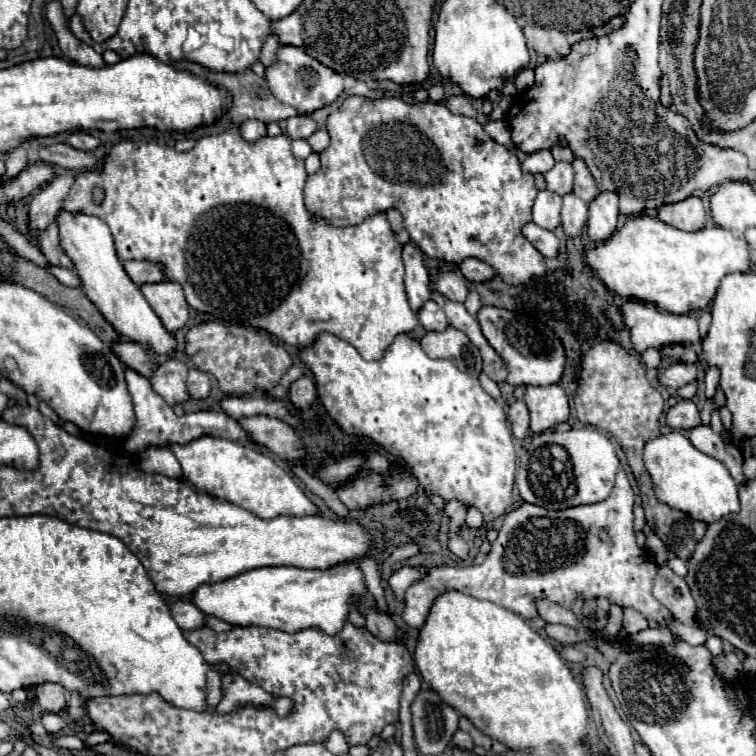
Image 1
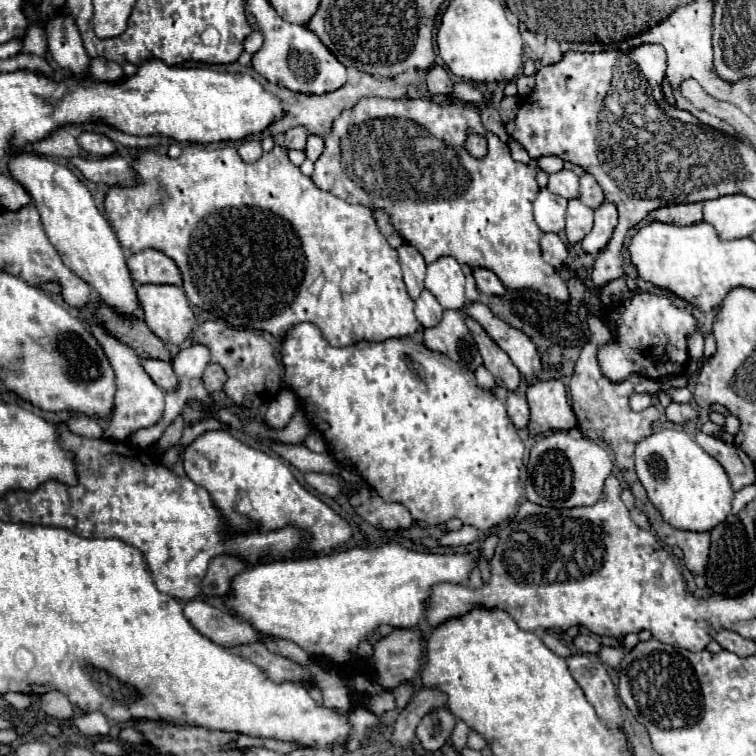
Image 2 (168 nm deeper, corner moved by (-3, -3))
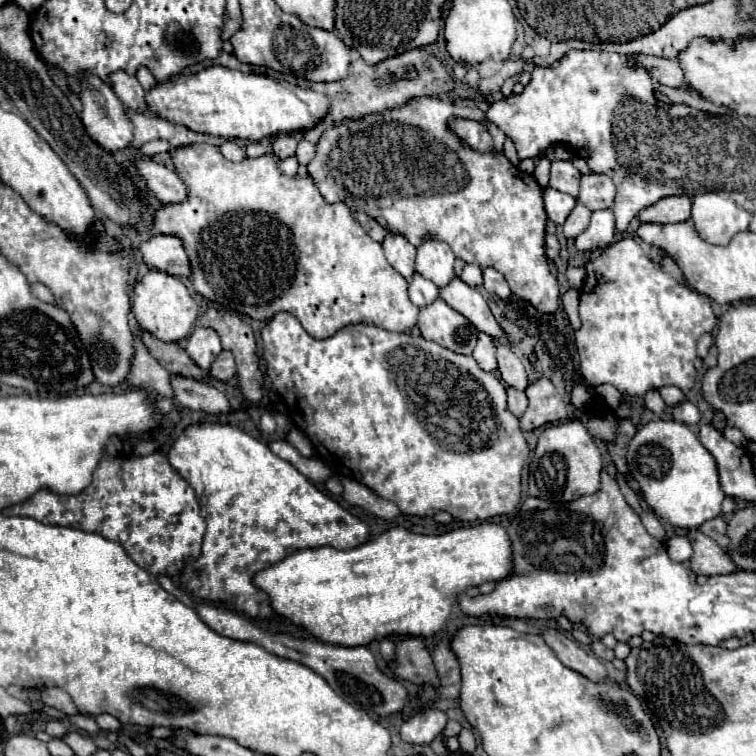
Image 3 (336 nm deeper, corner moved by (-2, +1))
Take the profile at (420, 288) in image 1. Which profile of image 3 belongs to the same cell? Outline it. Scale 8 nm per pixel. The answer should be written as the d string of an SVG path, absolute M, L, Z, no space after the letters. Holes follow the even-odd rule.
M387 234L385 240L381 242L385 256L389 260L389 264L403 276L403 278L411 278L415 272L415 246L411 246L401 234Z

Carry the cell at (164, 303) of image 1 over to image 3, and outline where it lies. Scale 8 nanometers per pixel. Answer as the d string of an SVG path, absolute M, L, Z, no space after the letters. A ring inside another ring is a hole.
M149 270L133 288L133 314L139 326L157 336L163 342L177 342L191 334L191 328L199 316L199 306L189 294L179 276L171 276L159 270Z

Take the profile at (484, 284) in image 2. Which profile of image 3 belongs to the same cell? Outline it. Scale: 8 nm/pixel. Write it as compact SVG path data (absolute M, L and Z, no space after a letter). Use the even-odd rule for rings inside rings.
M485 268L483 270L483 278L485 278L485 290L497 298L509 298L511 290L509 290L509 284L505 280L503 274L499 274L497 270L493 268Z

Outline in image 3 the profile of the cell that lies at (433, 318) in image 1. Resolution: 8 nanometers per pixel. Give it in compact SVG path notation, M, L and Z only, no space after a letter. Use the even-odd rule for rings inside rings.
M415 272L413 278L409 280L409 298L417 306L427 306L439 298L439 288L431 280Z

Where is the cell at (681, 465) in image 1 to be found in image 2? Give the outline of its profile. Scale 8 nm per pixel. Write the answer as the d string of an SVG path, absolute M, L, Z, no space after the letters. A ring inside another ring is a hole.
M682 428L654 432L636 446L636 472L662 518L680 530L712 530L732 510L734 490L726 470Z

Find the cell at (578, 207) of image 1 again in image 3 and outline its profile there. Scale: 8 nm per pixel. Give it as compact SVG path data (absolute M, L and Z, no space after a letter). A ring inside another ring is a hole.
M577 202L575 210L569 214L569 218L563 224L565 238L577 238L589 226L589 220L591 220L591 210L587 210L581 202Z

